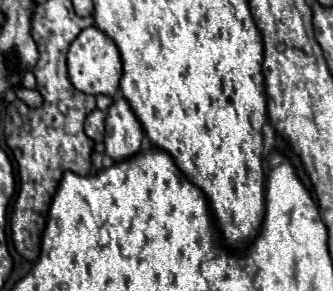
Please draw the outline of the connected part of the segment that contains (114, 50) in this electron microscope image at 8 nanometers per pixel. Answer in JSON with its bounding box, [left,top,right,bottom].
[66,27,122,97]

